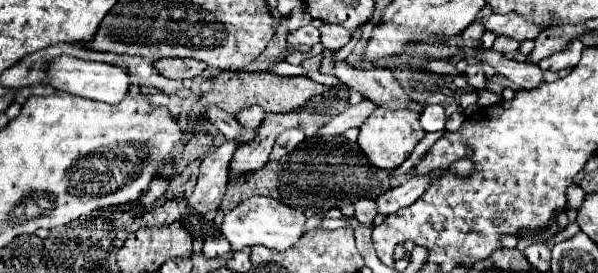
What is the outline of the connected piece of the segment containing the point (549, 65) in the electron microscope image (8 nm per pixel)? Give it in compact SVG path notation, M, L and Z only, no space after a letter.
M572 39L562 51L550 55L548 59L542 59L540 61L540 69L542 71L562 71L562 69L572 69L578 61L580 61L580 55L582 55L582 41L580 39Z

